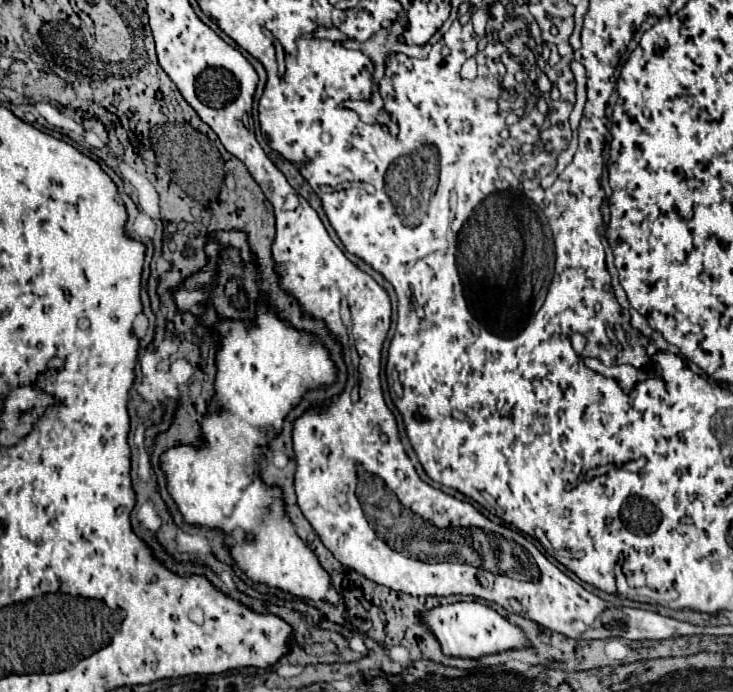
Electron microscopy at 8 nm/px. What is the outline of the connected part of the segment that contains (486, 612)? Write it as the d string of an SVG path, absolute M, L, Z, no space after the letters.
M458 602L432 608L430 612L422 612L420 620L430 628L430 632L440 640L444 654L478 658L484 654L494 654L510 648L522 648L526 644L524 632L502 618L498 612L480 602Z

